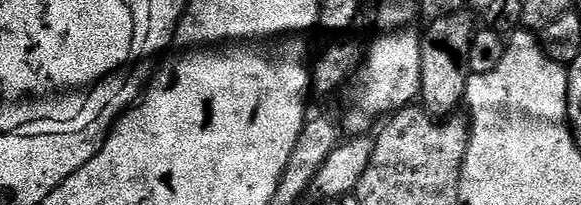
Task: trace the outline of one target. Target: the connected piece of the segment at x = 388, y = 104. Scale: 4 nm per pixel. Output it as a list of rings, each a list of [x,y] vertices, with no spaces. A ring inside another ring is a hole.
[[[387,32],[379,36],[366,49],[361,64],[359,93],[351,100],[341,124],[351,134],[367,134],[376,127],[375,120],[382,121],[412,103],[419,96],[419,87],[423,81],[423,42],[420,33]]]

